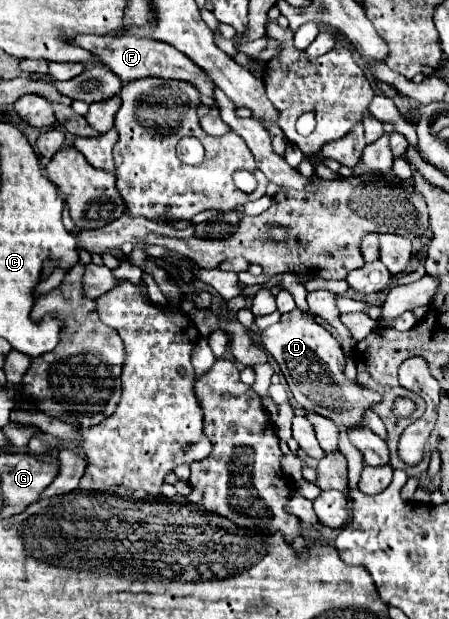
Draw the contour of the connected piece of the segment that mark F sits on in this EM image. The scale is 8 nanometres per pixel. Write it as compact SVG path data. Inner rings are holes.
M78 34L76 38L68 40L74 46L80 46L88 52L92 52L100 64L106 64L110 70L114 70L122 82L134 82L140 78L166 78L166 80L182 80L192 84L202 96L210 96L212 98L212 90L214 90L214 82L208 80L208 74L204 74L204 70L200 70L190 58L184 58L184 54L180 54L174 46L166 46L164 42L156 42L152 38L142 38L142 36L134 36L134 34L116 34L116 36L96 36L96 34Z

